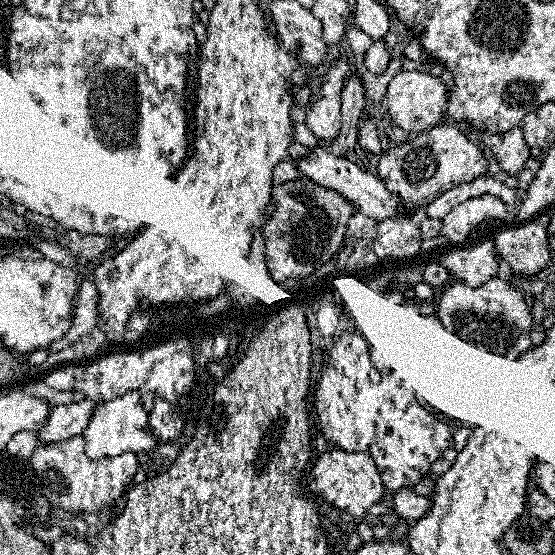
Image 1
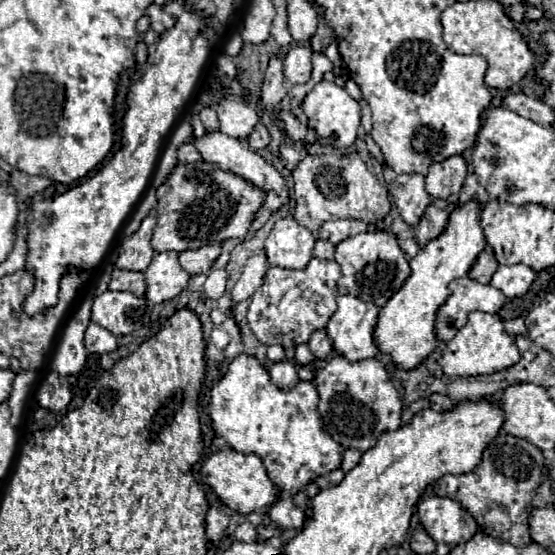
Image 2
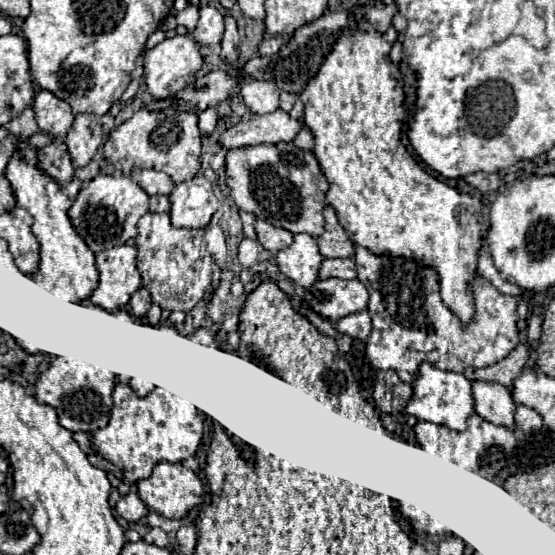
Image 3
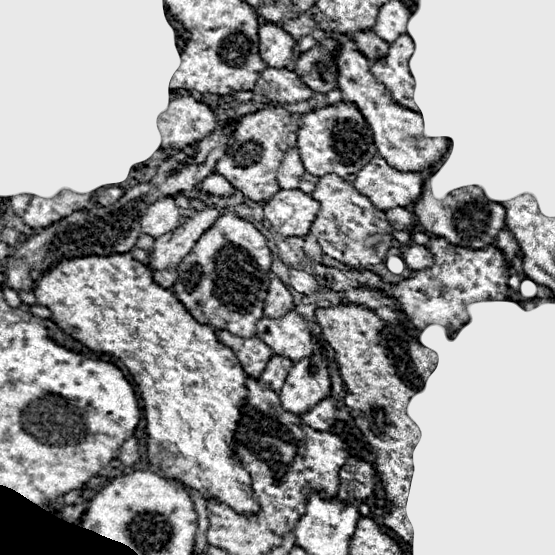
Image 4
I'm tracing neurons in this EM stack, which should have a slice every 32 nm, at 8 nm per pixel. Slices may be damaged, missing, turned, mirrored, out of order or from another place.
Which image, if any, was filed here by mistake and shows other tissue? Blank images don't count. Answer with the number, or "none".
none

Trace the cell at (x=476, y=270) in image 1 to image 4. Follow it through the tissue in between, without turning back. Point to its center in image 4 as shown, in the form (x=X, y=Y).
(x=388, y=187)

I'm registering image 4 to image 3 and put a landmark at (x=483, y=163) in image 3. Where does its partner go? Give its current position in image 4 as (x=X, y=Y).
(x=113, y=442)

